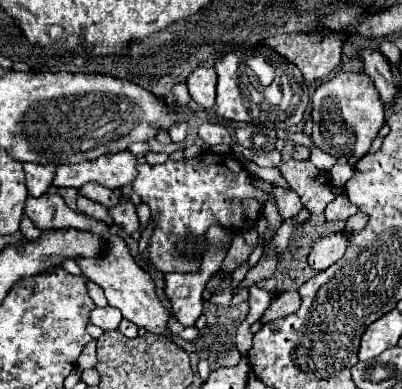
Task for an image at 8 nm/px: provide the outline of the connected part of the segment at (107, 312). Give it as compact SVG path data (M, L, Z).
M103 307L103 309L93 309L91 313L91 323L101 327L103 331L111 331L111 329L117 329L119 323L121 323L121 311L117 311L115 307Z

